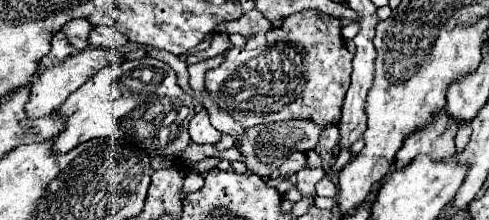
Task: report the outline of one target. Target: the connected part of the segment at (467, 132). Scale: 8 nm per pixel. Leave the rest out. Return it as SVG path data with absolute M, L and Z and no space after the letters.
M461 124L461 126L459 126L459 132L457 132L457 136L455 136L455 146L457 146L459 152L463 152L463 148L465 148L467 142L469 142L469 138L471 138L471 126L469 126L469 124Z

